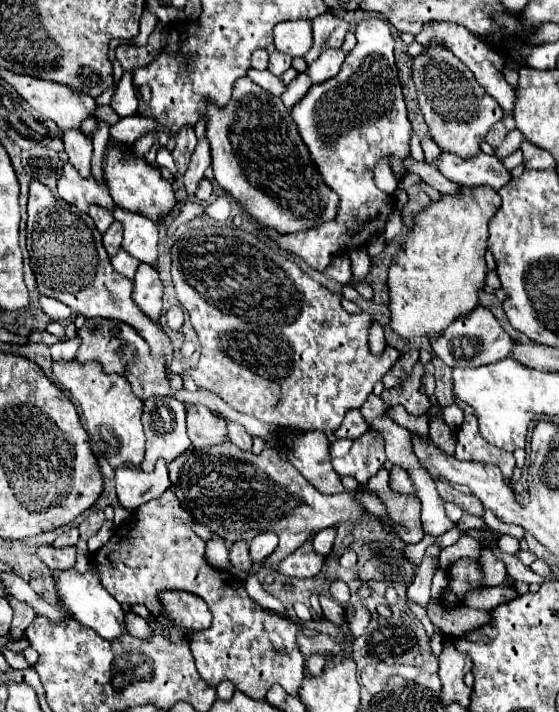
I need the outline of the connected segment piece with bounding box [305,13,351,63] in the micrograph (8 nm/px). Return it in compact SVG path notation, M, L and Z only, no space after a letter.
M323 13L323 15L315 17L313 19L315 41L313 41L313 47L305 53L305 61L307 63L315 61L329 47L341 47L343 37L349 29L351 29L351 25L333 13Z

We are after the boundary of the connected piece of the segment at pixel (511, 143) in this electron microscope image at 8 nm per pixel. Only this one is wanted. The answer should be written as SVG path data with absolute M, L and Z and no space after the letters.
M517 129L509 131L507 137L503 139L503 143L501 143L499 147L495 147L495 157L497 157L497 159L505 159L505 157L511 155L515 149L519 149L519 145L521 145L523 139L525 139L523 133L519 133Z

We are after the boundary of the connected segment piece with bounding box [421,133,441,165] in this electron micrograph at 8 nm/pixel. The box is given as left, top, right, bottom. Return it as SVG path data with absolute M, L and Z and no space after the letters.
M429 133L421 139L421 147L425 151L425 161L429 165L433 165L433 161L437 159L437 151L441 151L441 149L439 149L439 145L435 145L435 141L433 141L433 137Z

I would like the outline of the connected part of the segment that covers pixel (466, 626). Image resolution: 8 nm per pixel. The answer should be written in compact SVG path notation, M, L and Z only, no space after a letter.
M429 599L427 613L435 627L439 627L445 635L453 635L453 637L463 637L463 633L481 629L483 625L491 623L491 611L471 609L467 605L459 605L459 609L451 609L451 613L443 613L443 605L439 605L439 599Z

